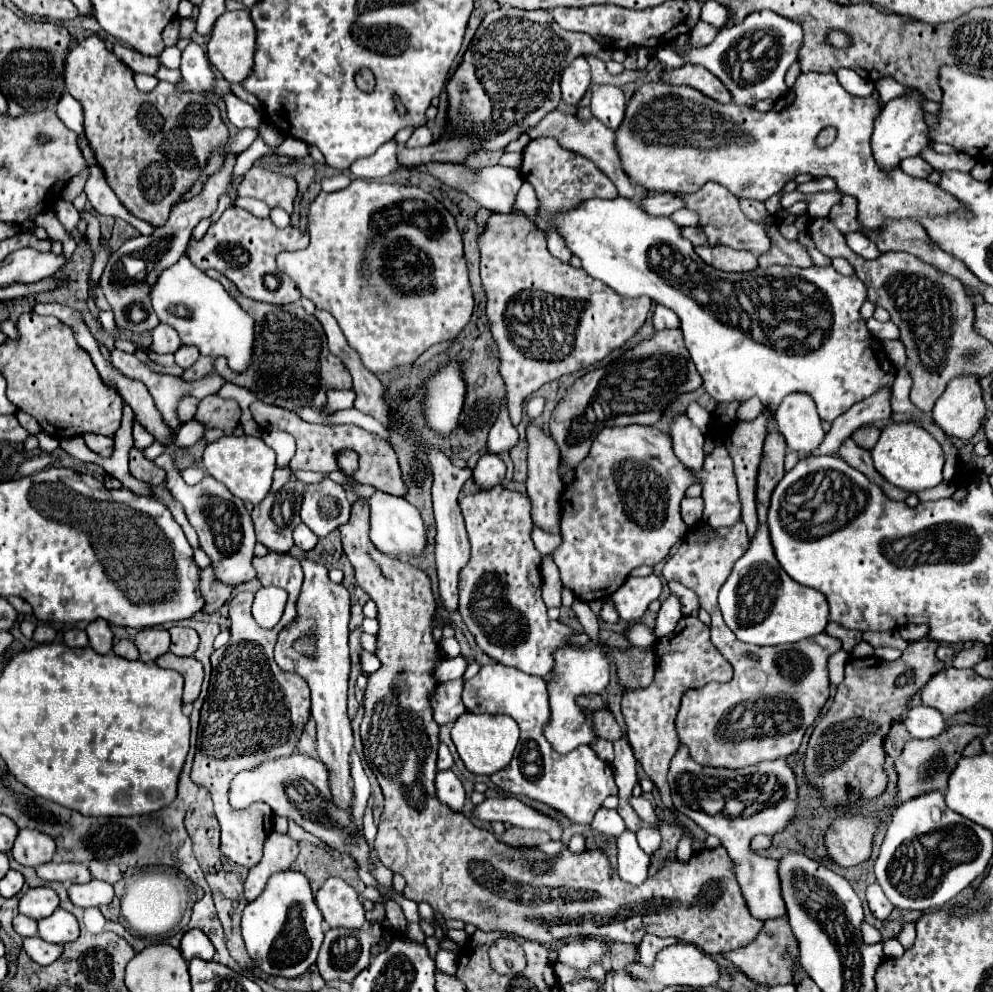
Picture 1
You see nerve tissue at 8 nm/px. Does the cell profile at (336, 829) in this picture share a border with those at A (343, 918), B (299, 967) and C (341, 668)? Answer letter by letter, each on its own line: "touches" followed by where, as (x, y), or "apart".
A: apart
B: apart
C: touches (329, 786)

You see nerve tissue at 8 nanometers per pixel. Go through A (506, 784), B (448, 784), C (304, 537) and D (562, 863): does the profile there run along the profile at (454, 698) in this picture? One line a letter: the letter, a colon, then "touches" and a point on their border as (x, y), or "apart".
A: touches (461, 697)
B: apart
C: apart
D: touches (431, 706)

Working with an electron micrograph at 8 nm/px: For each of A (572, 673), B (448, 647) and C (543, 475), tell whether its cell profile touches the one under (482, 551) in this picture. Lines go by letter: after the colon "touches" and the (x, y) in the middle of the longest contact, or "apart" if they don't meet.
A: touches (554, 659)
B: apart
C: touches (530, 508)

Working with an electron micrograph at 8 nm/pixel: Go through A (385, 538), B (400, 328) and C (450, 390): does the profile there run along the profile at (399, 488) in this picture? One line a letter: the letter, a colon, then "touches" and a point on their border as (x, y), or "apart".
A: touches (390, 493)
B: apart
C: apart

